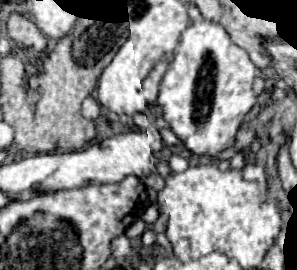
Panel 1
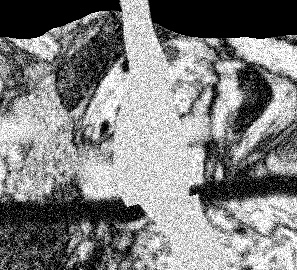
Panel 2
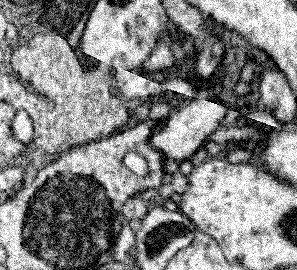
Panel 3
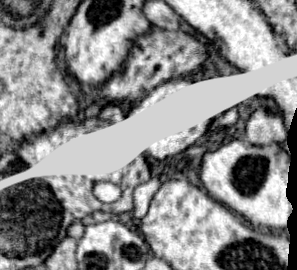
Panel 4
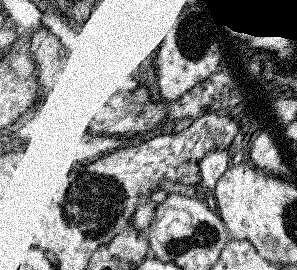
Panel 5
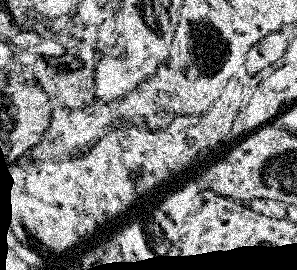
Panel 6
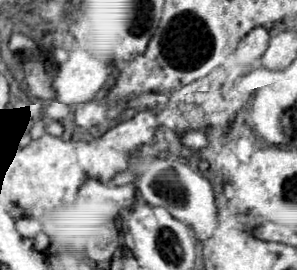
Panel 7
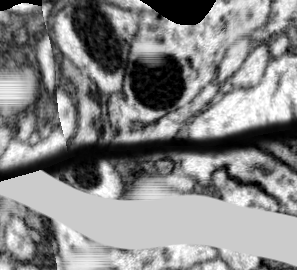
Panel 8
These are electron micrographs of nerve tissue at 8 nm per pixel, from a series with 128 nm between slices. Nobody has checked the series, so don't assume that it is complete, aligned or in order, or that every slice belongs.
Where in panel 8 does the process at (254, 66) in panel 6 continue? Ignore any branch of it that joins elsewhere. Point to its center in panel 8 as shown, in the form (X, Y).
(235, 58)

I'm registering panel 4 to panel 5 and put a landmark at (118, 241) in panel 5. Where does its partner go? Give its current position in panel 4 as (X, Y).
(46, 246)

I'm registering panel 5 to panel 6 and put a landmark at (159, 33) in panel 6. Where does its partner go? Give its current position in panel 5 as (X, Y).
(200, 59)

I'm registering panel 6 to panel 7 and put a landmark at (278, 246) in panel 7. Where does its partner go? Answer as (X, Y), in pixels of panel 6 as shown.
(255, 216)

